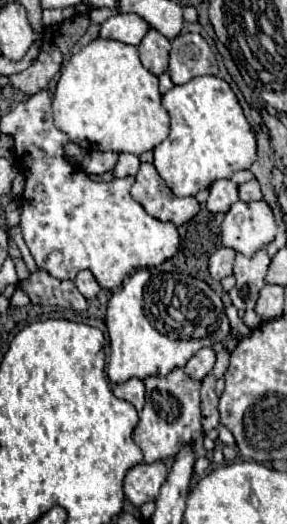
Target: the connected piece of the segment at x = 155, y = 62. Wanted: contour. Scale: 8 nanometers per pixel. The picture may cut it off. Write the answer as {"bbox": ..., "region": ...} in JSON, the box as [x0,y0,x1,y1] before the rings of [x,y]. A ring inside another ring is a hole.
{"bbox":[139,29,171,75],"region":[[[149,29],[149,33],[139,45],[143,67],[153,75],[161,75],[167,69],[169,49],[171,49],[171,41],[165,35],[157,33],[155,29]]]}

